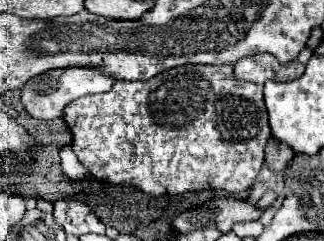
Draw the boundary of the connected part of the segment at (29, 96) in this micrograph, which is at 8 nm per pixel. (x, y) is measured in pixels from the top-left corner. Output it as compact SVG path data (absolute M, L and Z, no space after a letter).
M56 68L48 70L40 76L34 76L22 86L22 104L26 112L38 120L54 120L62 116L62 110L68 102L88 96L88 94L98 94L98 92L108 92L112 88L114 80L110 76L104 76L102 72L96 72L96 68Z

